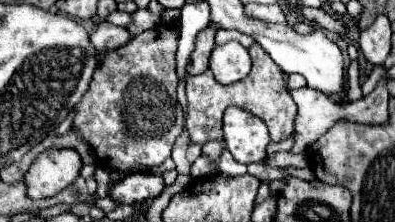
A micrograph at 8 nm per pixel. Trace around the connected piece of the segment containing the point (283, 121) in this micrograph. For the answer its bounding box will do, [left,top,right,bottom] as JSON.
[185,44,295,144]

